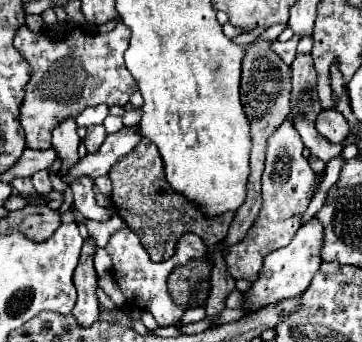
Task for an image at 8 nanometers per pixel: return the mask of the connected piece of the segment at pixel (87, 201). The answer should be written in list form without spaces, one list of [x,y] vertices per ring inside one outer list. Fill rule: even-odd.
[[[78,178],[72,182],[72,192],[74,192],[74,208],[90,218],[90,220],[98,220],[98,222],[108,222],[112,218],[112,212],[106,210],[106,207],[98,206],[94,200],[94,180],[92,178]]]

